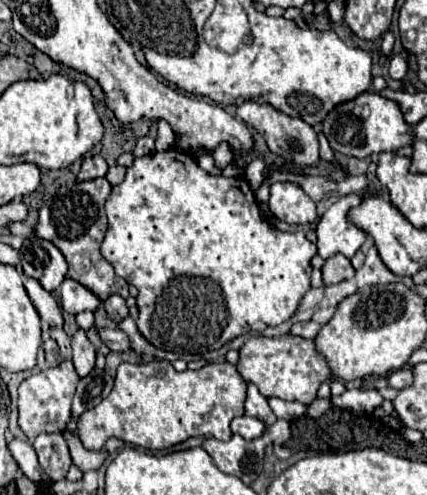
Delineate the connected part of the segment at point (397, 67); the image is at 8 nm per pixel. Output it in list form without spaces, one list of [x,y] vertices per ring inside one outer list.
[[[402,52],[402,56],[392,56],[390,60],[390,78],[392,80],[402,80],[406,76],[406,68],[408,68],[408,62],[406,62],[406,52]]]

